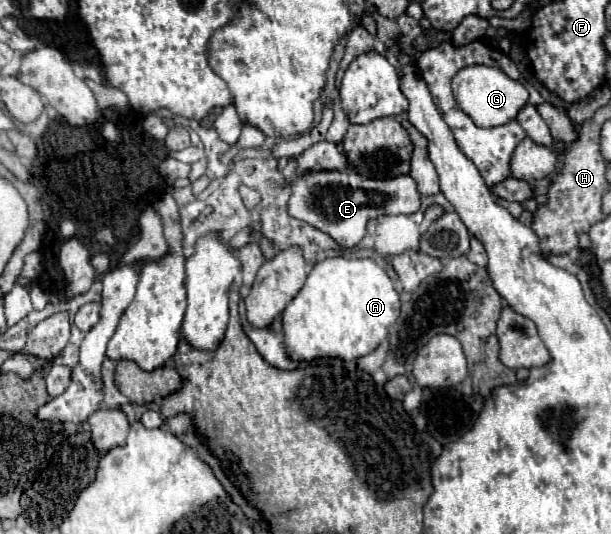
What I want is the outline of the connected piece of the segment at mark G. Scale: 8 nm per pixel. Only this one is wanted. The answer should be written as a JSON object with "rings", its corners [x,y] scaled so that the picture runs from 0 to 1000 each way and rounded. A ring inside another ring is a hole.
{"rings":[[[764,124],[741,146],[741,176],[751,202],[787,240],[807,240],[840,225],[863,195],[866,172],[849,150],[836,150],[823,131],[804,124]]]}

